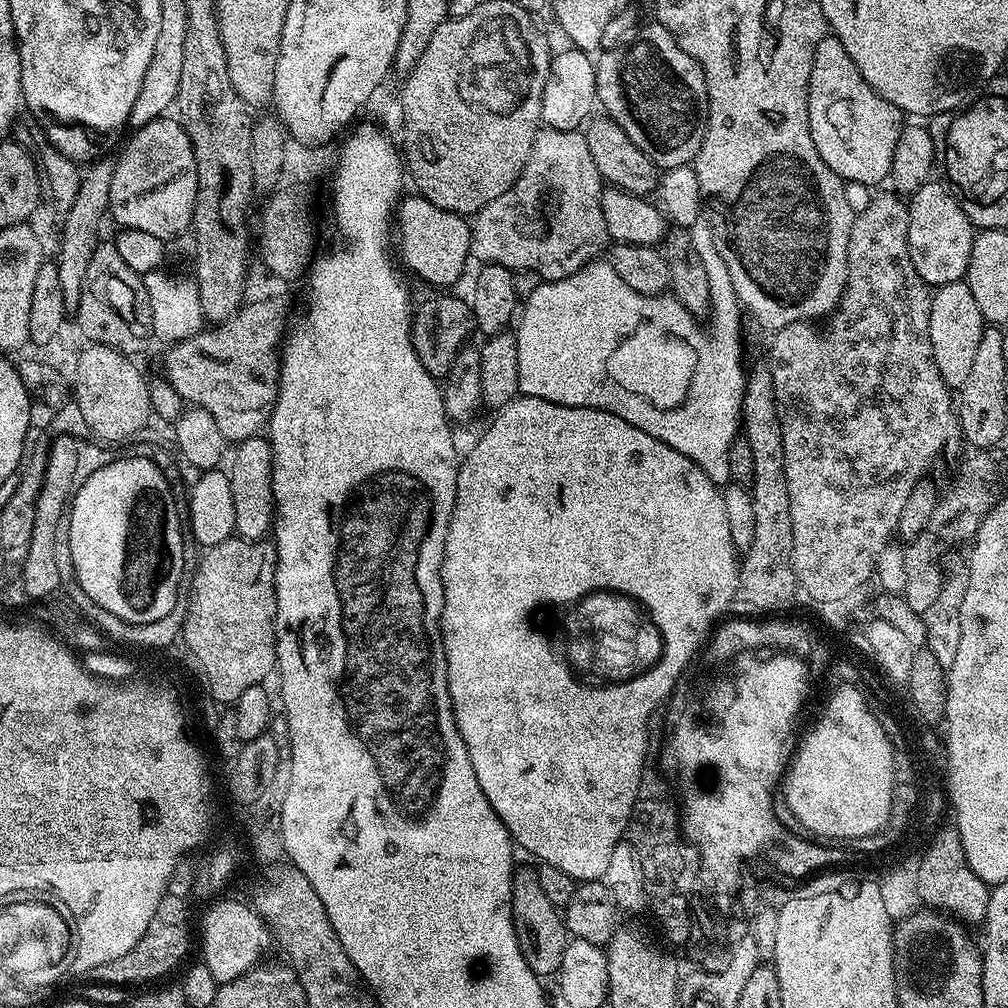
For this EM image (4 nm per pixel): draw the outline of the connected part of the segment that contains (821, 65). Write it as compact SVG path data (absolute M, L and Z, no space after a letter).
M826 35L814 50L814 66L810 70L808 87L810 138L822 154L822 162L845 182L880 184L889 179L894 162L894 146L898 146L900 131L906 127L905 113L886 102L858 74L854 58L846 54L846 46L834 35Z

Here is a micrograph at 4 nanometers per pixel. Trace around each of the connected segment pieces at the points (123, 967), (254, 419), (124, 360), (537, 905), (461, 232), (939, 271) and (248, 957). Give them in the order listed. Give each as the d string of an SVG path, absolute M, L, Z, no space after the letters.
M165 894L162 902L158 902L158 910L154 910L154 918L150 918L150 926L146 926L146 934L142 934L134 950L122 954L122 958L114 958L114 962L94 966L86 975L87 979L97 984L133 986L147 980L160 980L167 972L174 971L188 952L188 904L187 899Z
M284 296L245 303L231 319L173 343L164 356L163 379L174 386L189 405L206 410L206 414L218 422L218 430L222 430L225 441L239 442L255 436L267 425L276 405L280 389L280 349L289 323L287 320L288 300Z
M89 343L81 351L78 370L74 377L74 403L82 410L89 433L97 441L131 441L136 436L135 432L142 431L147 426L148 419L153 419L148 389L149 377L144 377L139 366L132 360L135 359L131 355L114 350L105 344Z
M524 868L512 878L512 921L518 938L518 946L522 950L522 958L526 958L526 966L536 976L555 977L562 966L562 954L566 954L569 942L568 927L564 925L561 909L546 898L542 890L542 882L538 882L533 869Z
M419 194L405 195L398 205L398 244L401 244L400 252L408 263L410 271L421 276L428 284L433 284L433 289L444 290L447 284L456 284L464 267L470 261L472 250L472 229L465 217L456 215L455 212L447 212L438 206L434 206L425 196Z
M929 182L911 193L908 205L908 249L914 270L929 286L963 281L968 275L974 225L947 183Z
M220 900L212 904L204 912L204 921L200 924L200 952L202 963L208 967L210 974L214 974L217 985L229 984L245 976L251 968L257 967L265 959L264 951L268 943L273 943L274 937L269 932L264 919L252 909L251 903L240 900Z

